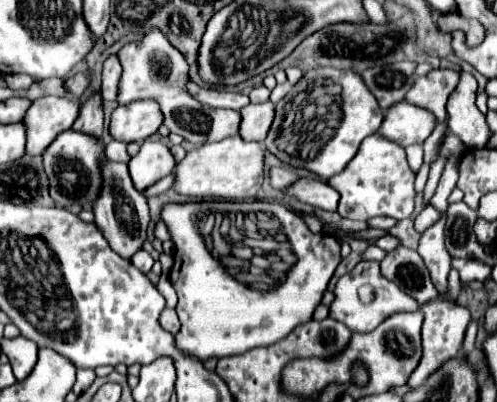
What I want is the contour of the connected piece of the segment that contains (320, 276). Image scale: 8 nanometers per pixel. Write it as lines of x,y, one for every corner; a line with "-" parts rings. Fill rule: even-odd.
257,200
257,212
265,212
267,216
275,218
279,222
279,230
289,236
289,246
293,252
293,264
285,270
285,262
273,264
273,268
267,268
267,274
261,274
263,270
257,270
251,260
245,262
239,256
235,256
235,248
231,248
231,258
215,258
211,250
207,248
205,236
201,234
197,220
207,210
213,210
211,202
183,202
183,204
165,204
161,208
161,220
165,222
171,240
175,244
175,262
171,268
171,284
177,290
179,302
177,302
177,316
181,320
181,330
175,336
179,342
179,350
191,350
191,354
199,354
199,358
207,360
211,356
223,358
231,354
243,354
255,346
269,346
271,342
279,342
279,338
285,338
297,324
303,324
311,320
313,310
319,306
323,292
327,290
327,284
341,262
341,244
335,236
327,232
313,234
305,222
291,210
285,208
281,202
265,202
-
211,284
213,294
205,294
207,286

